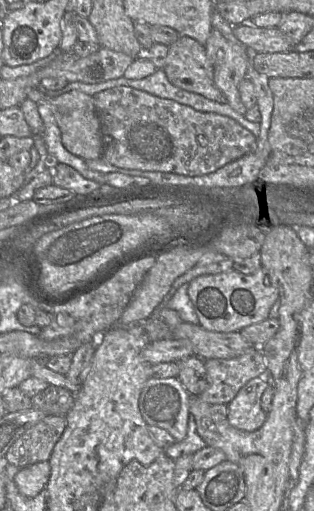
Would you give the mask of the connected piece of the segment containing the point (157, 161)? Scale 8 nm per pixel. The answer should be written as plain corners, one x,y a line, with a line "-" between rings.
128,86
93,96
104,141
102,158
119,168
202,176
254,152
257,138
227,116
204,113

